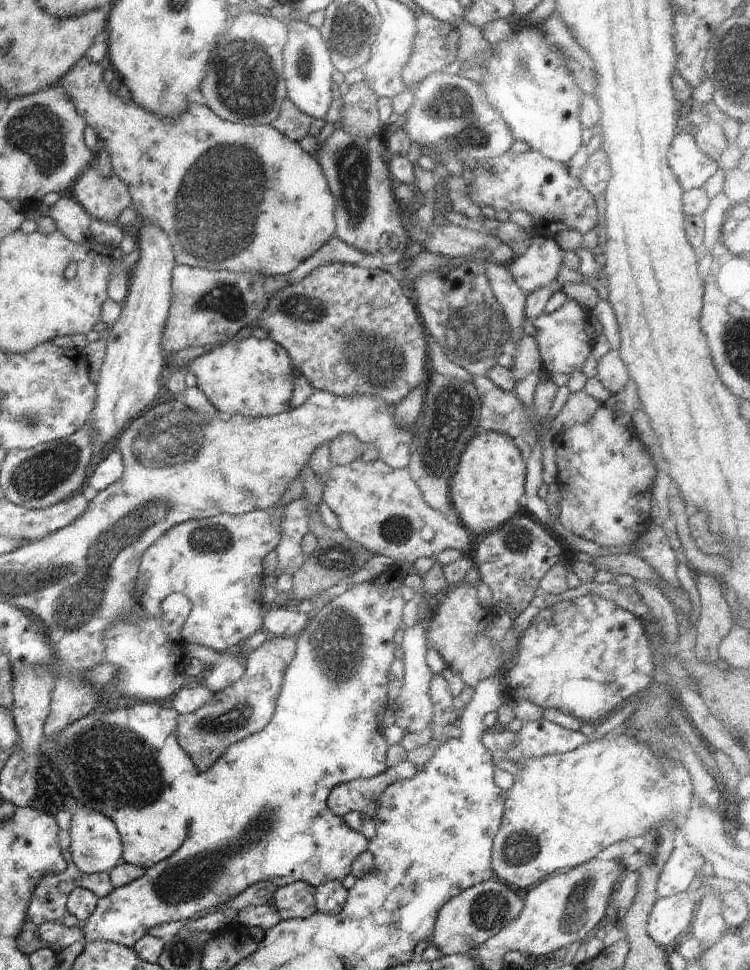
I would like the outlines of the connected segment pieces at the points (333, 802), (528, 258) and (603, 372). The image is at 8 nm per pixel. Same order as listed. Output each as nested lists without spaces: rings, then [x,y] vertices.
[[[403,760],[375,777],[356,779],[335,786],[327,798],[327,807],[339,817],[356,810],[374,820],[377,815],[378,799],[390,783],[395,783],[401,778],[411,779],[417,772],[415,764]]]
[[[536,232],[536,236],[530,241],[526,252],[517,255],[508,264],[509,271],[516,284],[526,293],[534,292],[538,288],[548,287],[557,279],[559,270],[564,266],[562,259],[564,251],[557,245],[553,235],[545,236],[542,232]]]
[[[610,349],[597,362],[597,378],[606,387],[606,390],[617,393],[625,386],[631,376],[628,367],[621,359],[619,349]]]

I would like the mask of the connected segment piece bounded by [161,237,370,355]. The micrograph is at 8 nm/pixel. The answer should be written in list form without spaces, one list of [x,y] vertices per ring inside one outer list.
[[[334,237],[286,276],[209,271],[200,267],[174,265],[171,270],[172,300],[163,330],[161,347],[165,355],[168,355],[183,348],[194,348],[194,346],[209,348],[232,341],[233,336],[236,336],[236,333],[245,326],[255,326],[276,291],[302,282],[316,267],[326,263],[346,263],[360,267],[368,256],[370,255]]]

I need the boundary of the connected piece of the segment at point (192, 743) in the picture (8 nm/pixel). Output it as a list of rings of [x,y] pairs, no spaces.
[[[270,636],[260,647],[246,649],[242,678],[224,690],[213,693],[208,704],[177,718],[177,741],[198,772],[207,771],[235,742],[260,732],[272,720],[283,674],[294,658],[297,641],[293,637]]]

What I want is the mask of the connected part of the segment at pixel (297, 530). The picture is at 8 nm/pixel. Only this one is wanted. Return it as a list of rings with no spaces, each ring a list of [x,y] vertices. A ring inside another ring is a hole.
[[[305,496],[284,506],[281,516],[281,539],[275,548],[279,562],[278,569],[274,572],[276,577],[282,573],[293,575],[296,569],[304,564],[306,556],[301,542],[309,532],[307,521],[310,511]]]

